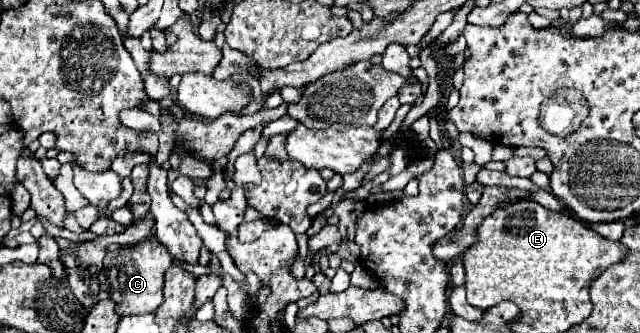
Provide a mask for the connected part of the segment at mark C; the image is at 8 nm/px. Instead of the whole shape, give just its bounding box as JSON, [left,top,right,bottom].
[97,238,173,316]

